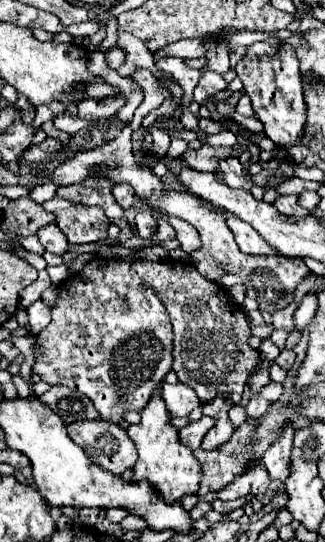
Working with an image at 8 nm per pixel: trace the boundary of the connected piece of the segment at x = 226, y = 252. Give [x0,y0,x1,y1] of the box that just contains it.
[48,69,308,302]

